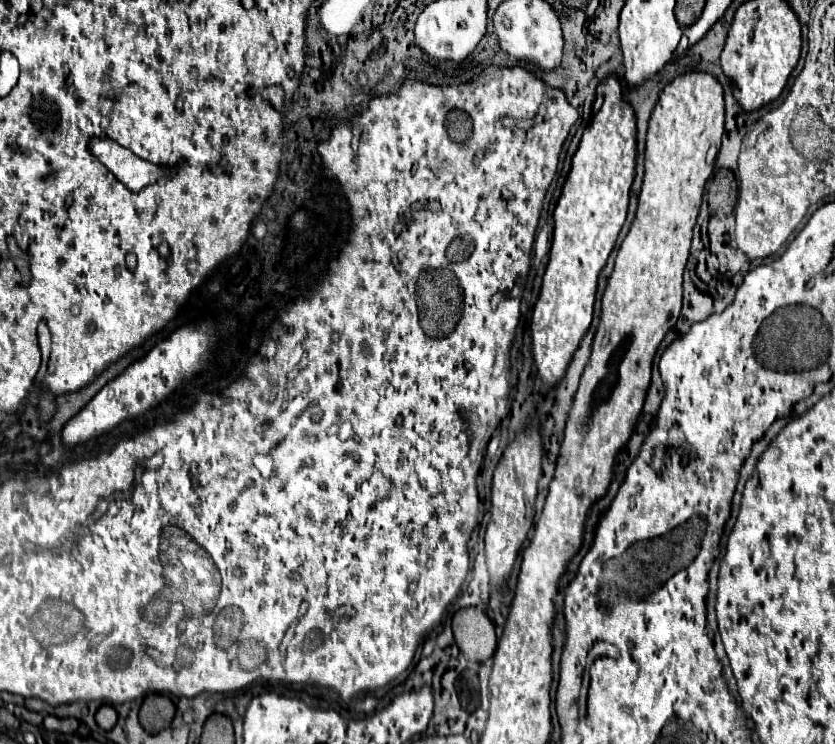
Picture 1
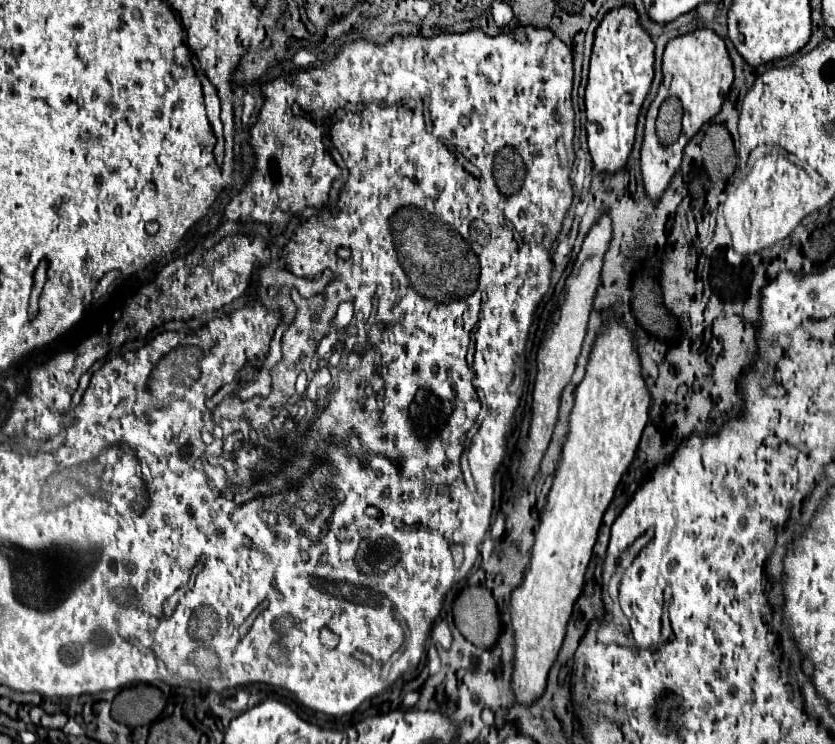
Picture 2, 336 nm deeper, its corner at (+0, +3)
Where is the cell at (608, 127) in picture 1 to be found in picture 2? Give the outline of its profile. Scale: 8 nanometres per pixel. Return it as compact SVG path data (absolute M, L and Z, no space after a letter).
M633 6L613 8L595 30L591 54L591 72L585 92L587 106L587 142L593 166L599 172L615 174L627 164L633 148L635 124L641 104L653 82L653 40L643 30Z

